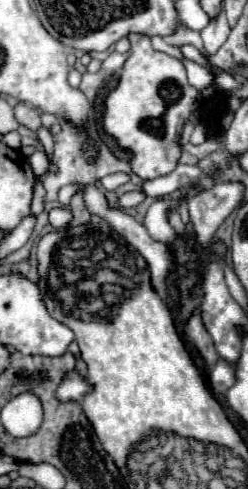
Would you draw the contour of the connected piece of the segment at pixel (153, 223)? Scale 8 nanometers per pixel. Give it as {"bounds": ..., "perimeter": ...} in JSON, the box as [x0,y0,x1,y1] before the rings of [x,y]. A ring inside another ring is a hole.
{"bounds":[144,199,178,243],"perimeter":[[[158,199],[150,205],[150,209],[146,213],[146,219],[144,219],[144,227],[148,229],[148,233],[154,241],[162,241],[162,243],[172,243],[174,241],[176,233],[168,223],[168,207],[176,205],[176,203],[178,203],[178,199],[176,201],[174,199],[172,201],[160,201]]]}

